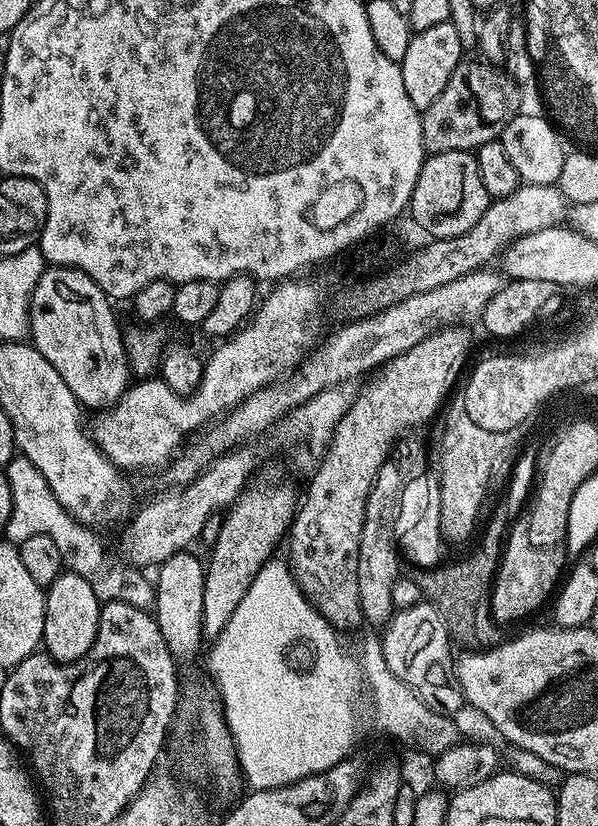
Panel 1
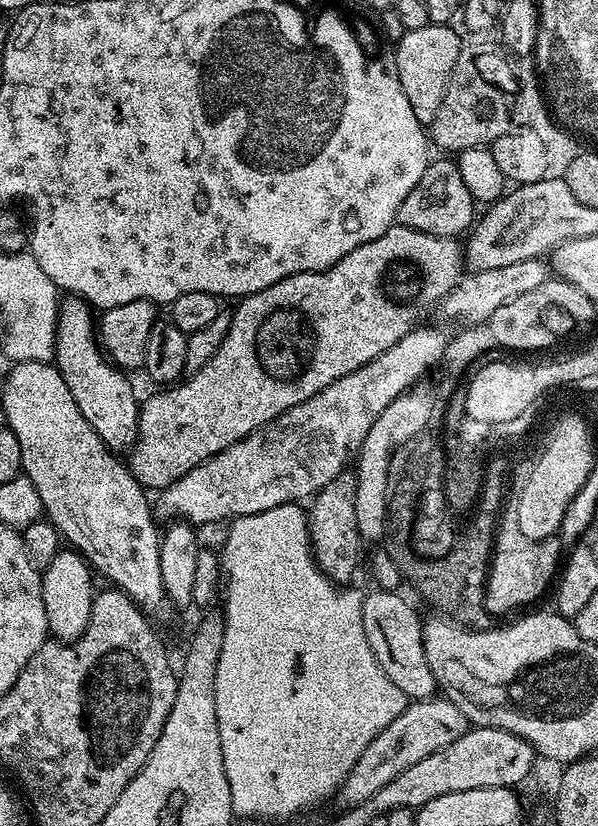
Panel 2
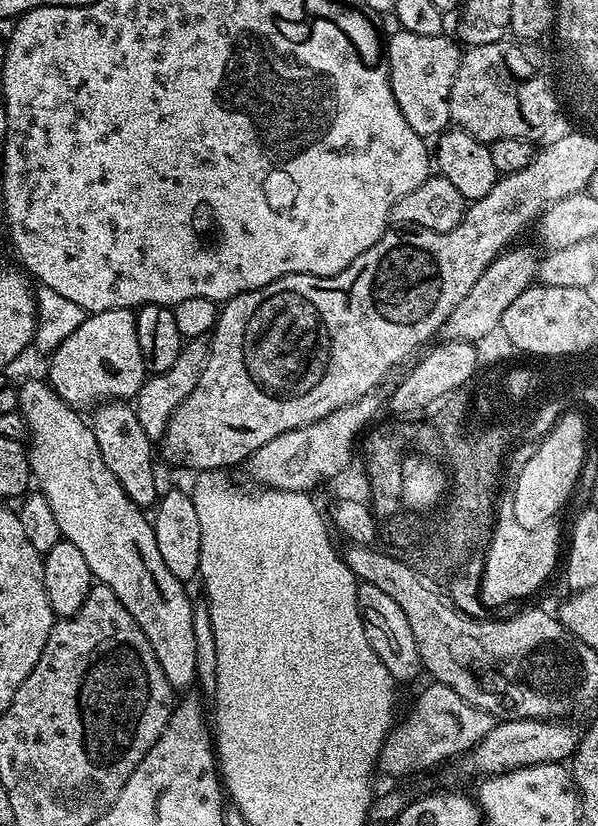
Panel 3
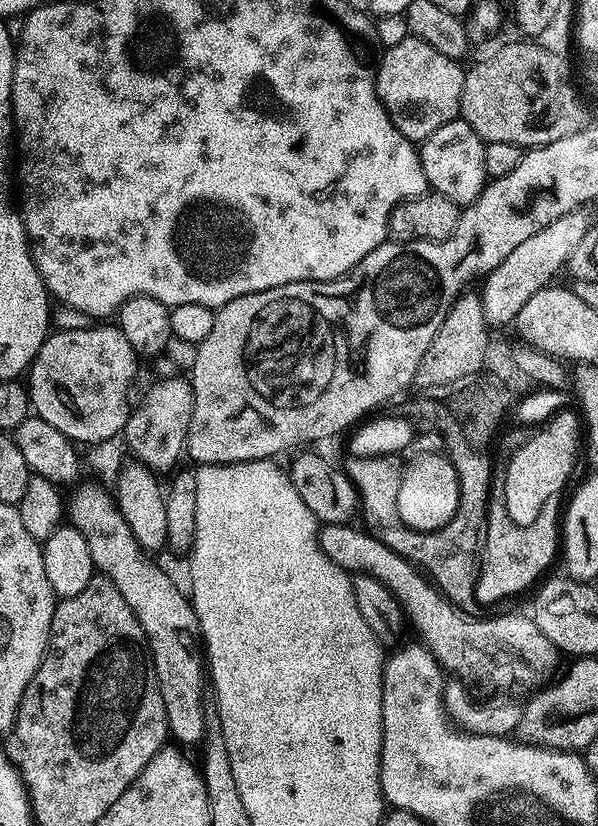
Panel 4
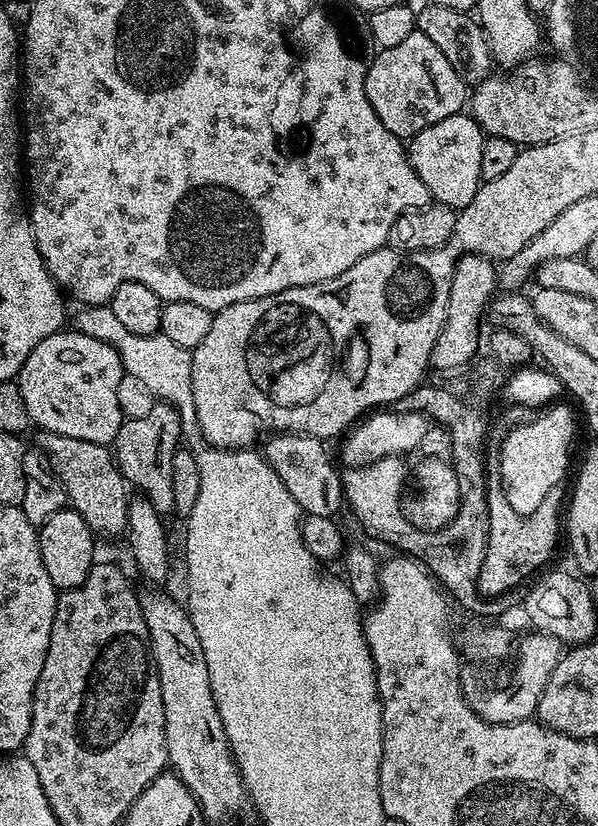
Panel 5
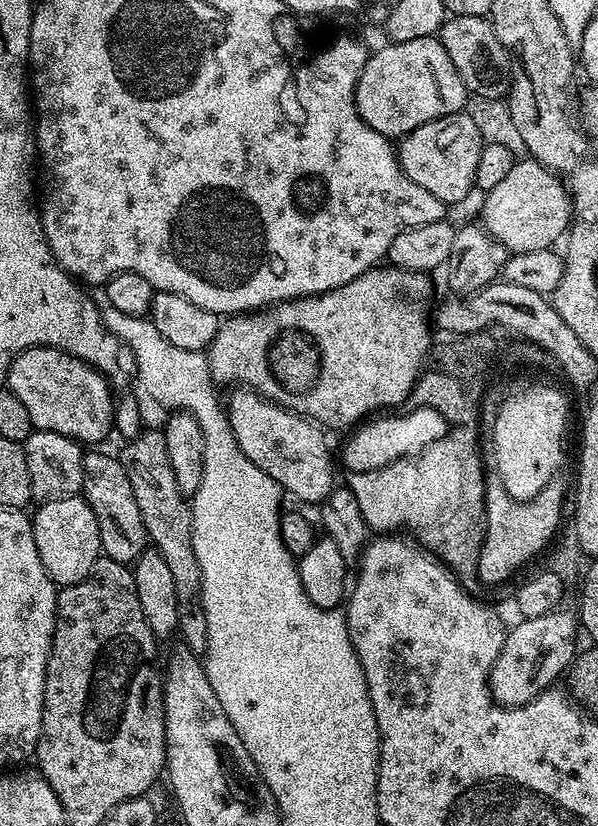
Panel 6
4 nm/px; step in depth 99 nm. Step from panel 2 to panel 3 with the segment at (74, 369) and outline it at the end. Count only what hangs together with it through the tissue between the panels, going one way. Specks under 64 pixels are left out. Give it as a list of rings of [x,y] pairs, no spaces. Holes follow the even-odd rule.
[[[122,400],[101,403],[91,413],[90,427],[94,434],[94,442],[98,442],[98,450],[102,450],[102,458],[106,461],[110,474],[114,474],[114,478],[118,478],[122,490],[126,490],[128,497],[140,509],[151,509],[158,499],[156,468],[152,465],[154,441],[142,430],[135,407]]]

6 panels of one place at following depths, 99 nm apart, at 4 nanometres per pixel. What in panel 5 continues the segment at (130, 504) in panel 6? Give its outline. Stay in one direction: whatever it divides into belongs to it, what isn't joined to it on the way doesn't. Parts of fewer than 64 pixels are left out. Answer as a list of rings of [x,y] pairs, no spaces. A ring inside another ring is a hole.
[[[43,430],[35,434],[35,447],[43,453],[53,474],[60,479],[72,511],[88,523],[93,533],[123,537],[128,527],[130,485],[116,467],[113,453],[105,445],[82,442],[82,438],[66,438],[66,434]]]

